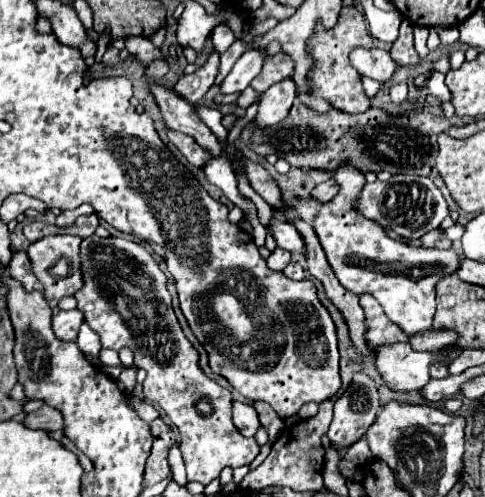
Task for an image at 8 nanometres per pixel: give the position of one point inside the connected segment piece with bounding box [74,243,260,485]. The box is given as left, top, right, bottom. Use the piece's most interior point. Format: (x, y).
(124, 299)

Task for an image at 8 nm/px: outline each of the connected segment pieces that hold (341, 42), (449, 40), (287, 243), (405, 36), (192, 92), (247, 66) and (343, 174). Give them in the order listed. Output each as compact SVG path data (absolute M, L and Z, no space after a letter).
M342 7L338 25L328 30L319 28L307 45L312 59L316 61L308 71L308 77L310 77L308 91L326 99L334 109L344 111L344 113L364 113L370 109L370 97L364 93L362 77L348 61L350 51L356 47L372 49L374 39L370 37L368 29L366 29L364 15L354 7Z
M440 27L438 29L438 35L440 35L442 45L452 45L460 37L458 35L458 27Z
M272 219L268 227L270 227L270 233L276 239L276 245L280 249L304 253L304 241L302 241L300 233L296 233L296 229L290 223L280 221L280 219Z
M408 19L402 21L402 25L400 25L400 37L398 37L398 41L392 45L392 51L390 51L392 59L394 59L396 63L400 63L400 65L416 63L416 61L420 59L418 53L416 53L416 49L414 49L412 27L414 27L414 25L412 25Z
M212 51L206 65L200 67L192 75L184 75L184 79L180 79L176 83L174 91L182 99L186 99L190 105L196 105L206 95L206 91L214 85L214 79L216 79L216 73L218 73L218 59L220 59L220 55L216 51Z
M252 49L252 51L246 51L238 61L236 65L232 67L232 71L228 73L228 77L222 81L220 85L220 93L222 95L230 95L230 93L240 93L244 91L250 81L260 73L264 65L264 57L260 55L258 49Z
M344 165L334 173L334 179L340 185L340 193L332 201L328 201L326 205L320 207L320 213L316 215L314 225L312 225L320 243L322 243L322 249L328 257L328 263L330 263L334 275L348 291L352 291L356 295L370 293L372 297L376 297L376 301L382 305L388 319L392 323L396 323L398 327L402 327L406 333L430 329L432 319L434 319L434 311L436 311L436 301L434 301L436 283L446 275L454 275L460 269L462 257L454 249L440 251L440 249L430 249L430 247L410 247L410 245L402 245L402 243L390 239L380 223L370 221L362 213L356 211L356 201L360 197L362 187L366 185L364 175L356 169L352 169L350 165Z

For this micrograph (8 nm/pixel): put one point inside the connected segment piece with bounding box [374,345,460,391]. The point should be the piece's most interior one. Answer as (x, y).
(402, 369)

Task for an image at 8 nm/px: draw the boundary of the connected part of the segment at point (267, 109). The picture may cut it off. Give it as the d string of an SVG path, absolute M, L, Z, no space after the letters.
M284 79L276 85L272 85L266 93L260 95L260 103L258 103L258 113L254 117L254 123L260 129L272 127L276 123L280 123L296 97L296 89L294 89L294 81L292 79Z

